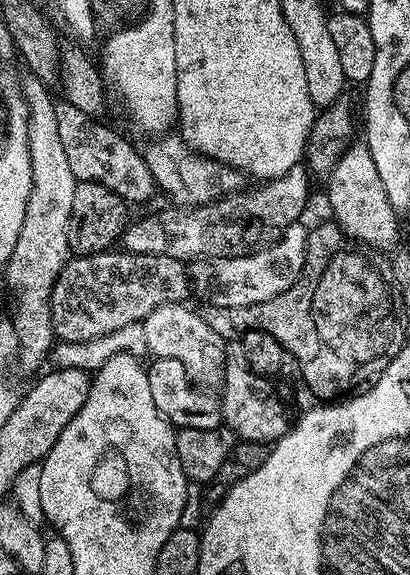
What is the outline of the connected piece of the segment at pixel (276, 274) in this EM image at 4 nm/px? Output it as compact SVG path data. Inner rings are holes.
M304 221L292 222L286 230L280 231L278 240L274 246L266 250L257 250L254 254L237 254L234 258L213 258L214 256L202 256L188 263L189 280L194 295L202 298L202 303L218 306L219 308L239 308L259 304L263 300L271 300L287 288L291 288L301 275L301 269L305 266L305 249L309 246L309 230Z

